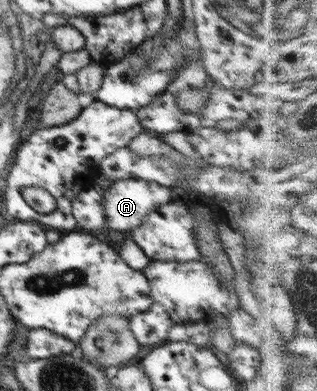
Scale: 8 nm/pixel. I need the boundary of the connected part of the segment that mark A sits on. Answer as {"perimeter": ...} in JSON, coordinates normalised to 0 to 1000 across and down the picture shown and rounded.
{"perimeter":[[[454,458],[363,460],[319,496],[338,578],[353,593],[426,588],[467,545],[543,509],[543,481]]]}

